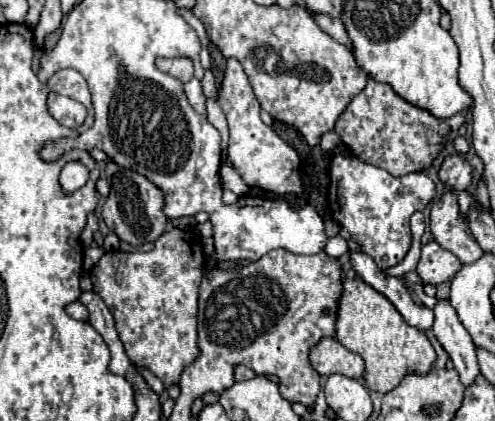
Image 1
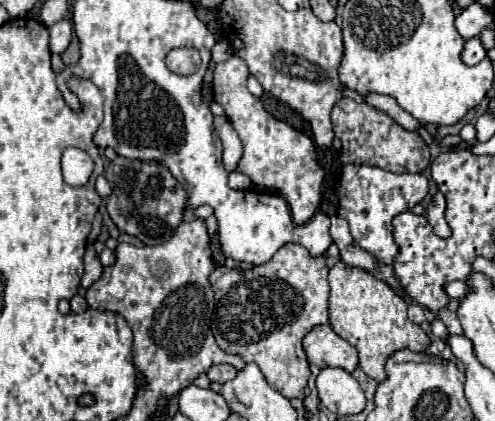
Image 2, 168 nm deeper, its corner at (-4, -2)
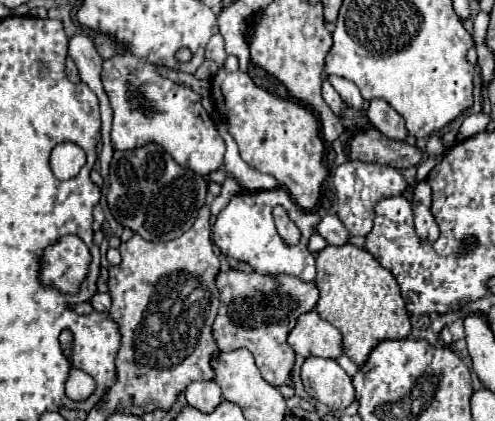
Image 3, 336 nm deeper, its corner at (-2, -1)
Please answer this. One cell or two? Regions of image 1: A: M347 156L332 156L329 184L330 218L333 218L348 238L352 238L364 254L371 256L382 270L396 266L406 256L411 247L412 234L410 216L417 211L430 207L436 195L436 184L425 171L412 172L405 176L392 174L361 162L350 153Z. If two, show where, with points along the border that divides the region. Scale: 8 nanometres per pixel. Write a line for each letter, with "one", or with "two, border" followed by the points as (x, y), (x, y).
A: one

